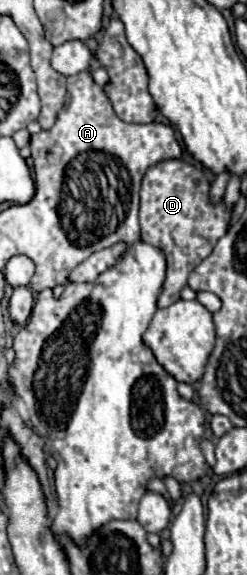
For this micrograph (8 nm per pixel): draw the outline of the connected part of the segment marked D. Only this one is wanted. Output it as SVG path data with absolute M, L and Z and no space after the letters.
M171 159L151 167L141 185L141 235L143 241L161 249L167 257L167 277L157 297L157 307L169 307L181 299L181 289L187 285L189 273L213 251L215 237L221 237L229 229L231 213L225 209L225 201L213 203L209 199L211 183L203 169Z

